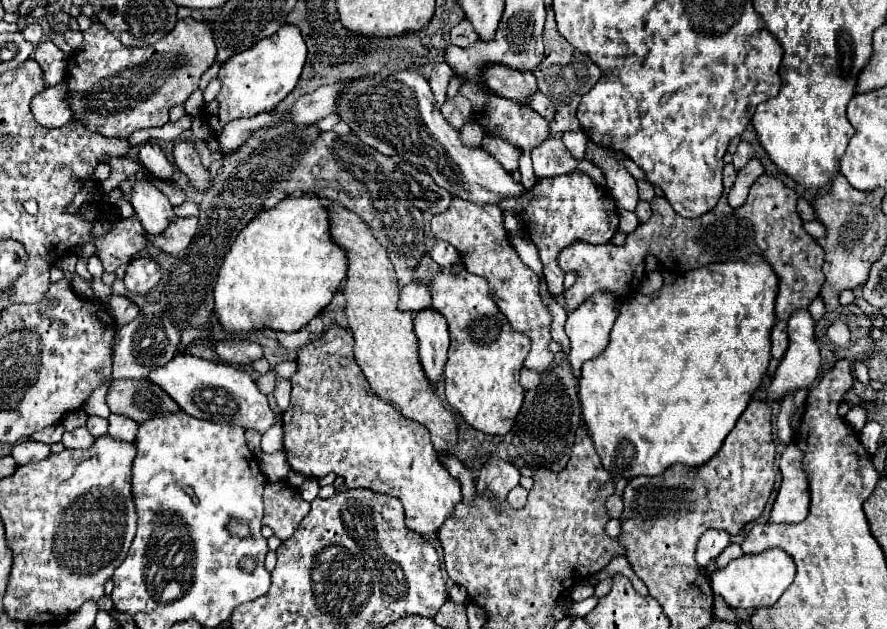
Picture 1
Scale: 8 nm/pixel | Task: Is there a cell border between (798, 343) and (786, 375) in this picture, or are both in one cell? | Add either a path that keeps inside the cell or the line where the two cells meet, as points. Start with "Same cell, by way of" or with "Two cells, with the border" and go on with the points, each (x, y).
Same cell, by way of (796, 359)

